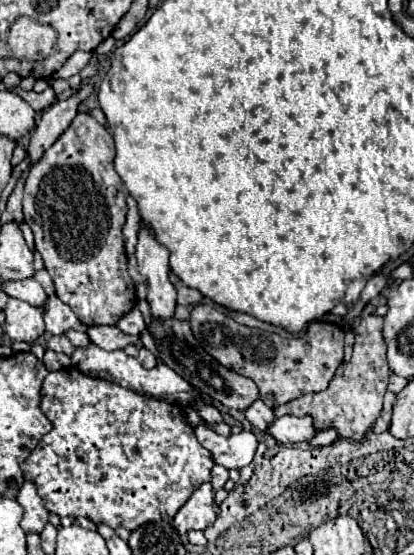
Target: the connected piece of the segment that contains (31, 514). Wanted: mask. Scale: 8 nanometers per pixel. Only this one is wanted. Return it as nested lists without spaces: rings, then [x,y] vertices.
[[[24,483],[16,501],[24,507],[24,519],[20,523],[22,531],[24,533],[42,533],[44,525],[48,523],[48,511],[42,505],[42,499],[38,497],[34,485]]]

